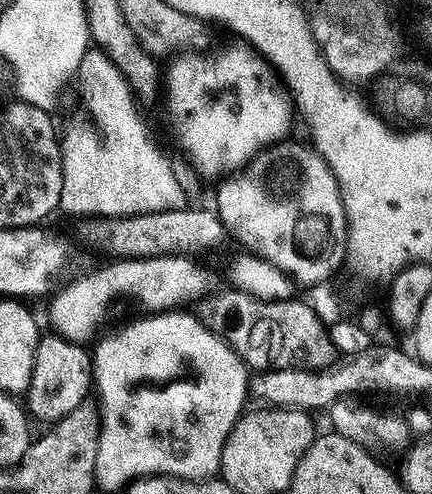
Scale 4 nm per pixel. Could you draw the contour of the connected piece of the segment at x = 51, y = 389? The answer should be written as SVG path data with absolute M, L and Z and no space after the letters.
M57 333L49 334L43 334L39 338L36 361L32 369L32 381L30 388L24 393L24 403L29 414L35 420L43 419L46 425L53 425L58 420L68 417L68 413L72 413L72 409L76 409L81 403L87 402L89 395L86 394L91 394L92 391L92 355L83 344L63 339Z

